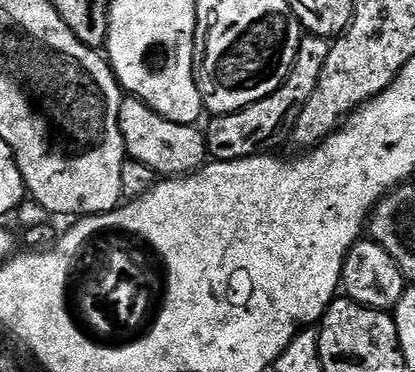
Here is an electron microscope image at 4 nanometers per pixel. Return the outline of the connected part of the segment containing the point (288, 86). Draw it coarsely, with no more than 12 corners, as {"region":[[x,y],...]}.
{"region":[[302,35],[267,98],[204,125],[213,160],[265,154],[319,86],[330,41]]}

